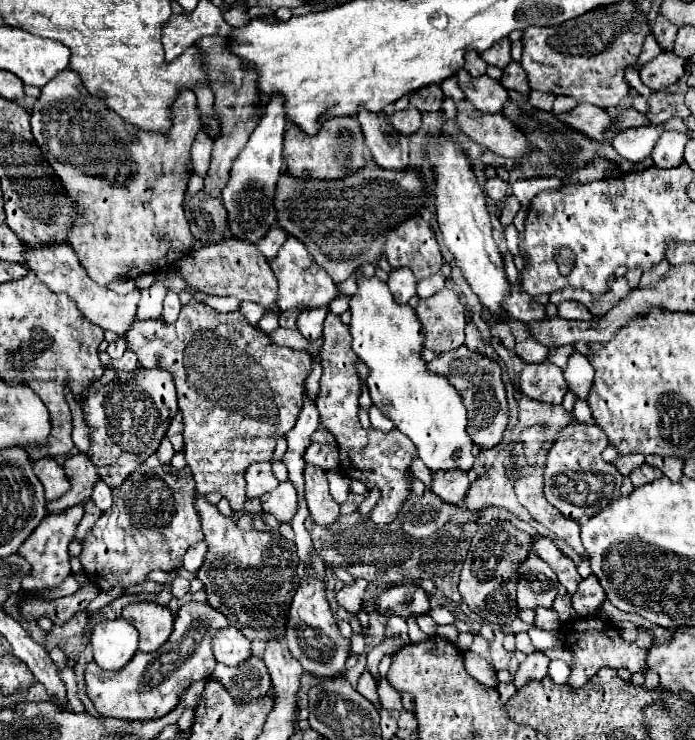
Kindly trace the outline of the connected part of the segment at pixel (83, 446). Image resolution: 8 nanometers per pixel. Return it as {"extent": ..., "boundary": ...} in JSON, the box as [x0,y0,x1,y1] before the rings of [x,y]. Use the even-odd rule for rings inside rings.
{"extent":[65,391,89,451],"boundary":[[[65,391],[67,395],[67,403],[69,403],[69,409],[73,413],[73,443],[79,451],[87,451],[89,449],[89,425],[85,423],[85,417],[83,417],[83,409],[81,405],[75,401],[75,397],[71,395],[71,391]]]}

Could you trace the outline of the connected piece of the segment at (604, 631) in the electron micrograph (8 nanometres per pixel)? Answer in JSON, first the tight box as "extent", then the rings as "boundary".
{"extent":[563,617,645,687],"boundary":[[[577,617],[571,619],[563,625],[563,637],[565,637],[565,647],[575,651],[575,663],[571,665],[571,677],[569,685],[573,687],[583,687],[587,679],[601,667],[625,667],[629,671],[645,671],[645,649],[637,647],[635,643],[625,643],[619,637],[619,627],[615,623],[601,621],[597,617]]]}

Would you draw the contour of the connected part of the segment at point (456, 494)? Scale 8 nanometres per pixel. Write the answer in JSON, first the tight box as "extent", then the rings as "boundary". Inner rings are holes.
{"extent":[429,471,469,503],"boundary":[[[431,471],[431,477],[429,491],[447,503],[459,503],[469,489],[469,477],[461,471]]]}

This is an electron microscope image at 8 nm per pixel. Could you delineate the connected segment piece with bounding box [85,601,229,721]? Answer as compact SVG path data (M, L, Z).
M189 601L179 607L173 633L157 651L137 651L137 655L119 671L105 671L95 661L91 661L85 669L85 685L97 713L133 721L149 721L167 715L179 701L179 695L191 683L213 673L217 661L211 651L211 641L213 635L223 627L229 627L229 621L219 609L211 607L209 603Z

